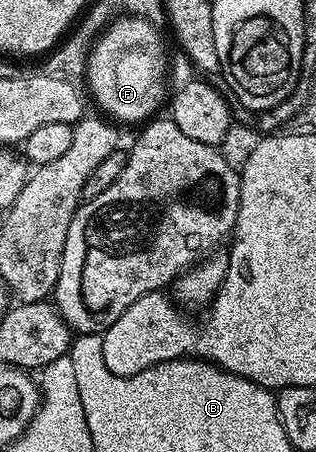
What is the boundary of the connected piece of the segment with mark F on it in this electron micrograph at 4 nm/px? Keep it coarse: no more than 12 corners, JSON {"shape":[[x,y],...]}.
{"shape":[[112,20],[92,44],[85,84],[98,111],[150,121],[168,99],[156,25]]}

